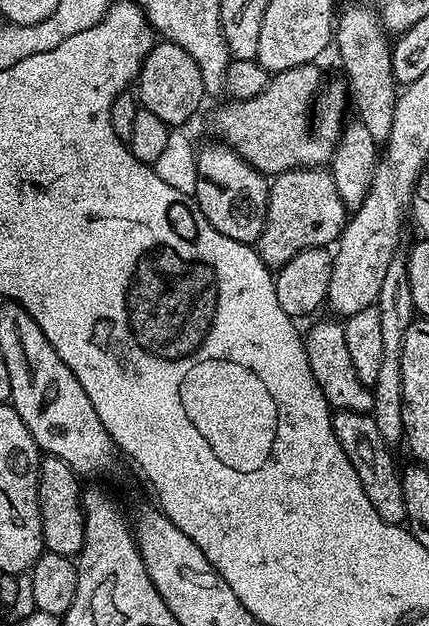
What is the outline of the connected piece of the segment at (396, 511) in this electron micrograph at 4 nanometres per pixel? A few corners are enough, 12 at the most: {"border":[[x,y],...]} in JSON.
{"border":[[337,410],[334,434],[368,503],[406,521],[391,446],[370,413]]}

